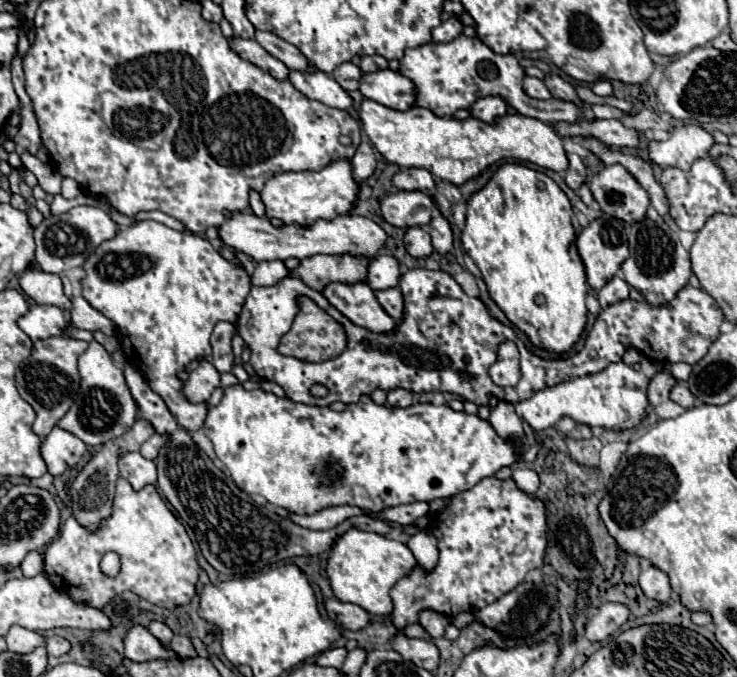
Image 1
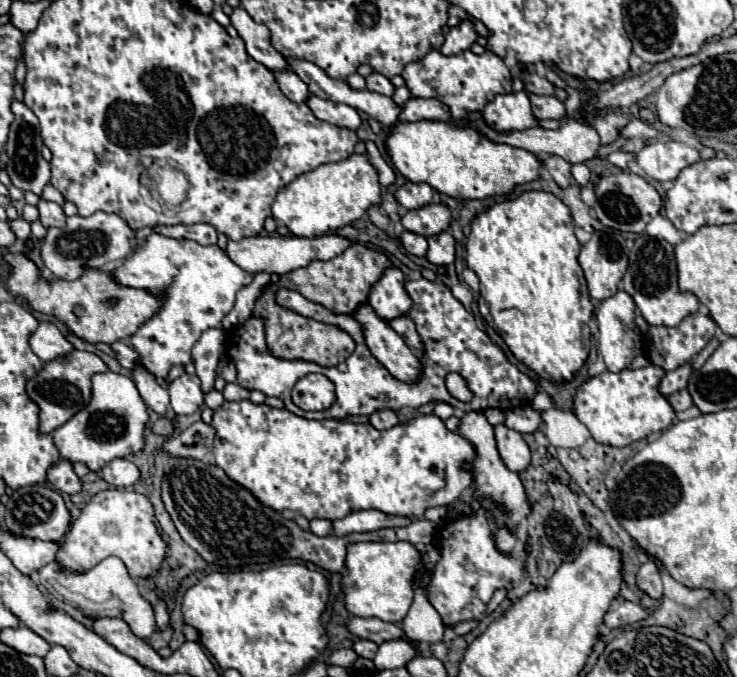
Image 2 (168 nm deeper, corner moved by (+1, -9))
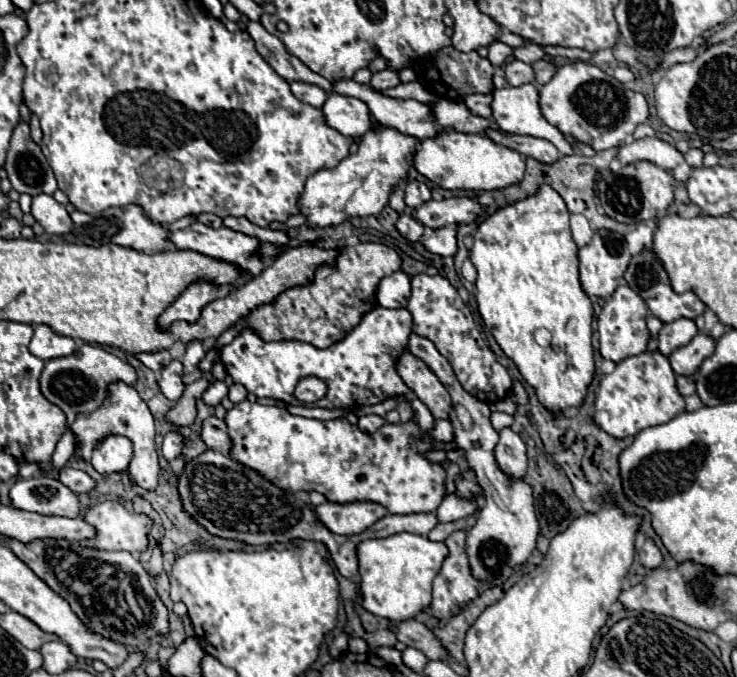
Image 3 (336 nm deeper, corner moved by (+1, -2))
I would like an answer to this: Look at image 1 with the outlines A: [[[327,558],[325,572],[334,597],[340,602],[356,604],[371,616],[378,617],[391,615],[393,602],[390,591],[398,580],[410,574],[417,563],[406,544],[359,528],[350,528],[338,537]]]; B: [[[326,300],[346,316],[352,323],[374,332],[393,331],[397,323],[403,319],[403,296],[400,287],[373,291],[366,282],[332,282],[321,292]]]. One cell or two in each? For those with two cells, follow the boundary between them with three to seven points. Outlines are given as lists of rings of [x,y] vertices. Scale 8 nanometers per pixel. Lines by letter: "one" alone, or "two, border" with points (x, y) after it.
A: one
B: two, border (374, 291), (373, 294), (378, 304), (396, 323)

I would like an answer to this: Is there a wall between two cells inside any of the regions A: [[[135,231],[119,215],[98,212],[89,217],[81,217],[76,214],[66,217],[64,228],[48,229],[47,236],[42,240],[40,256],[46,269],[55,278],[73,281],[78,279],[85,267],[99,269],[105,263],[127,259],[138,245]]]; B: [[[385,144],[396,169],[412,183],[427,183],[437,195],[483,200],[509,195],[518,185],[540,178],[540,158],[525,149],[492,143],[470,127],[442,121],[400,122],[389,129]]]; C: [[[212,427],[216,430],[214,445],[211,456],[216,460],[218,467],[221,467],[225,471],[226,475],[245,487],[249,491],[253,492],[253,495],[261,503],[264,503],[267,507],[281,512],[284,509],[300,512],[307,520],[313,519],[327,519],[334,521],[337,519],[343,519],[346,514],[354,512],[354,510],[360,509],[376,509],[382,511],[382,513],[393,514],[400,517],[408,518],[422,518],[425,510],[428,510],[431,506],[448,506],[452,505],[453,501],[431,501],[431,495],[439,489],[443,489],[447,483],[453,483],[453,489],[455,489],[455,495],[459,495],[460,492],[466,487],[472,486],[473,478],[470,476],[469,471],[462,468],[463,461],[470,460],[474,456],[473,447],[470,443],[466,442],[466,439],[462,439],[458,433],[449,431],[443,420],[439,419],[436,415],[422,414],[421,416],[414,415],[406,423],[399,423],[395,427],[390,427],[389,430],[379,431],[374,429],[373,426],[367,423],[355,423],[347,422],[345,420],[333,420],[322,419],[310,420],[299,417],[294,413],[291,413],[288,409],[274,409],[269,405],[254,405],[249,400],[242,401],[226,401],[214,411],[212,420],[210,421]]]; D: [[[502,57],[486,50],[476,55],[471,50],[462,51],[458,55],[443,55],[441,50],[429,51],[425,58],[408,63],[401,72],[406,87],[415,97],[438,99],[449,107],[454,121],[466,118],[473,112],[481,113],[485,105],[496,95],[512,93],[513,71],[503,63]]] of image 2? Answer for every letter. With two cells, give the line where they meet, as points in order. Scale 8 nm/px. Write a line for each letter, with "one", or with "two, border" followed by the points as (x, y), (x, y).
A: one
B: one
C: one
D: one

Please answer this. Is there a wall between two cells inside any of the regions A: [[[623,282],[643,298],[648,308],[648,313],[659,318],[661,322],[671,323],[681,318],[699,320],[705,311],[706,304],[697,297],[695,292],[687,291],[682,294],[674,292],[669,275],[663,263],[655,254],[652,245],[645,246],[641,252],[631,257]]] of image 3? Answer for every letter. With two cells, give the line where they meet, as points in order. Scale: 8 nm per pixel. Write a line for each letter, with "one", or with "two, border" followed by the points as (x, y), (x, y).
A: one

